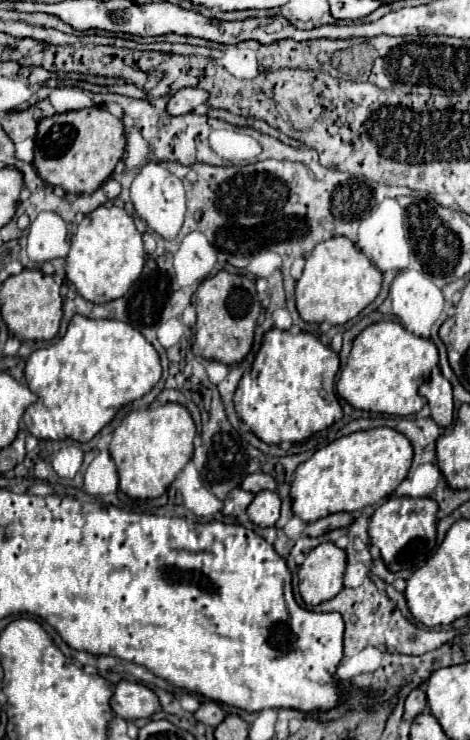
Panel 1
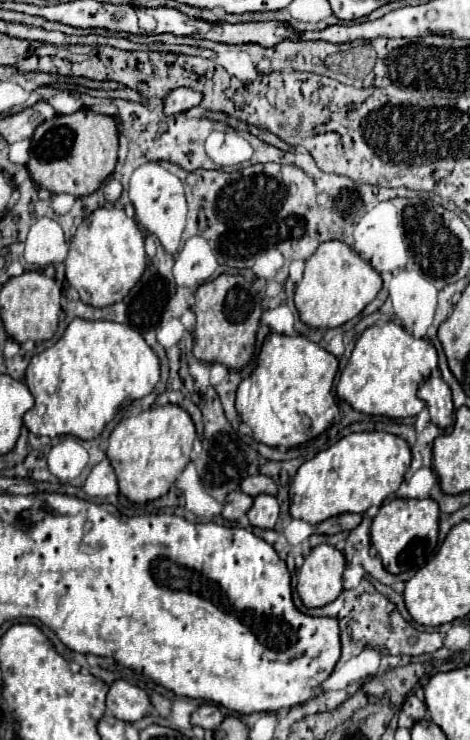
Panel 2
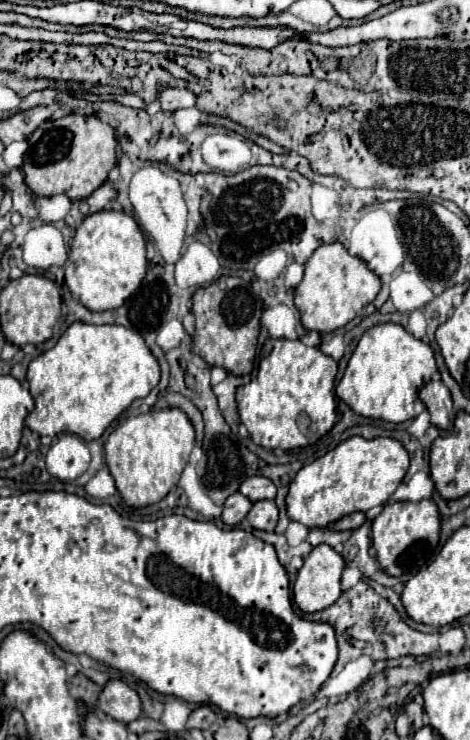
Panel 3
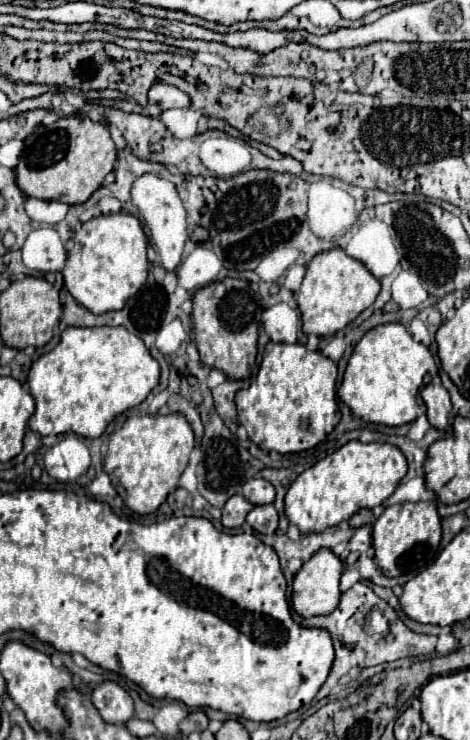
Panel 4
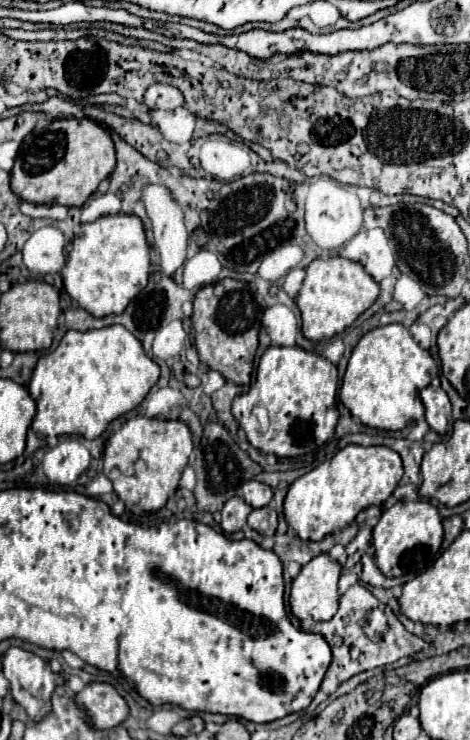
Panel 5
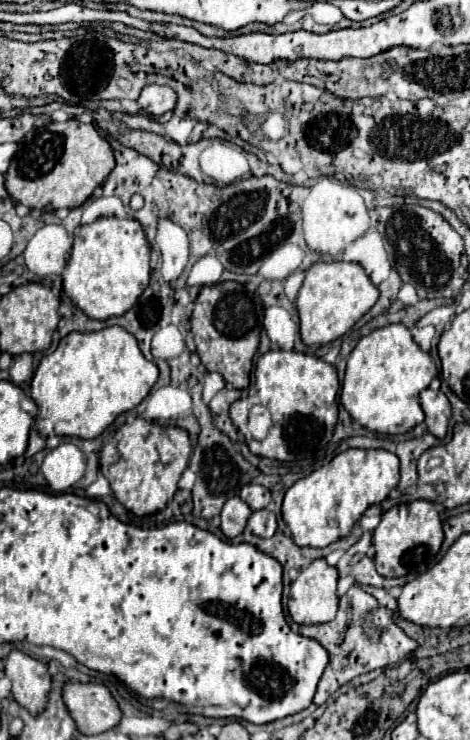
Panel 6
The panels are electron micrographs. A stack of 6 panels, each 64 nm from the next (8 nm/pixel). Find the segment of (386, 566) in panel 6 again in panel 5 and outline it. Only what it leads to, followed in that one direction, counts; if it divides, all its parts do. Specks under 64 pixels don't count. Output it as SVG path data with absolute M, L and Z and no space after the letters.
M402 500L394 506L386 508L374 526L372 544L376 548L374 560L380 572L388 578L402 576L414 570L414 574L420 574L428 570L440 550L442 544L442 520L436 510L436 506L428 500Z

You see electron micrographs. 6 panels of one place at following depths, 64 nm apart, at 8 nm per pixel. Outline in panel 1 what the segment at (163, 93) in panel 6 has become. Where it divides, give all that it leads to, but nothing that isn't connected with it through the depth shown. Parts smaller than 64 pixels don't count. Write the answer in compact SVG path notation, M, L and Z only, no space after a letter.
M180 88L176 94L170 96L166 112L170 116L180 116L180 114L188 114L192 112L196 106L204 104L208 100L208 92L200 90L200 88Z

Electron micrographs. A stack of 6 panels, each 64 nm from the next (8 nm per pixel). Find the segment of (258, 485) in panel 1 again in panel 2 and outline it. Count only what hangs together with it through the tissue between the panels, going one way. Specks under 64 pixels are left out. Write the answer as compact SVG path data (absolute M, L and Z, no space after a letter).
M254 474L254 476L248 476L242 484L240 484L240 490L252 498L260 496L260 494L276 494L276 484L272 482L272 478L264 476L264 474Z

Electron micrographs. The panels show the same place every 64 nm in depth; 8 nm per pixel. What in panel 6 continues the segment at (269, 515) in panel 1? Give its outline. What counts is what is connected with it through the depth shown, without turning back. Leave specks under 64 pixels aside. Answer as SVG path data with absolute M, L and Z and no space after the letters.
M258 510L248 520L248 530L260 538L272 538L276 534L276 516L270 510Z

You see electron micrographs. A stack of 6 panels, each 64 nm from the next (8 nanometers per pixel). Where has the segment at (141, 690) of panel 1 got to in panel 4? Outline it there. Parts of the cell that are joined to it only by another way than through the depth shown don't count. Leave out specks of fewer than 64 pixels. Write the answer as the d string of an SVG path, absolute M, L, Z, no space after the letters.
M100 682L90 694L90 702L108 724L124 724L134 718L134 702L116 682Z

